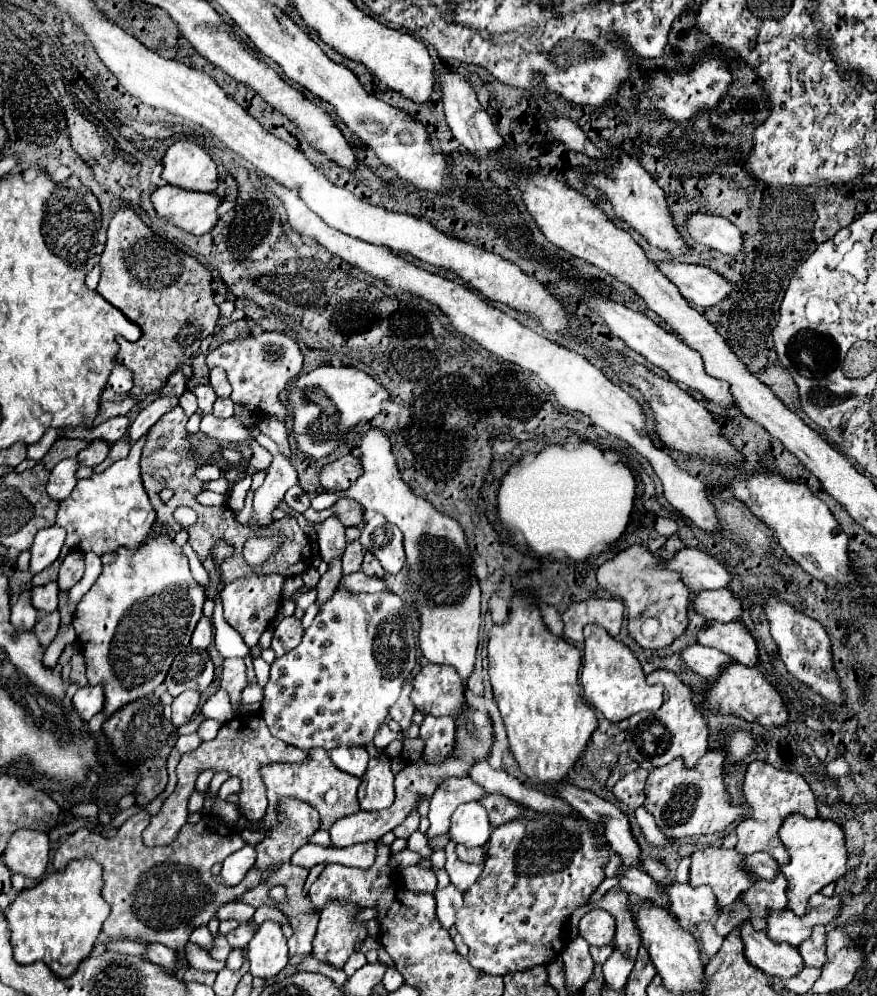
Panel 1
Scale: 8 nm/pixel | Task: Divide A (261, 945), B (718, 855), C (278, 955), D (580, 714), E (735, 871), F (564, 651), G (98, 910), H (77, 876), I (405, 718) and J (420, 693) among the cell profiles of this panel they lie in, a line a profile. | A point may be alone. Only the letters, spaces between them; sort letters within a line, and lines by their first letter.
A C
B E
D F
G H
I
J

